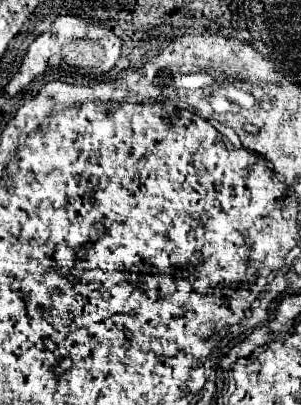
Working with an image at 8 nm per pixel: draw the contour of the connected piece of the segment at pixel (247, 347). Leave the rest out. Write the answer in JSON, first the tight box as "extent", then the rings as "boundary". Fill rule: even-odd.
{"extent":[228,339,253,360],"boundary":[[[246,339],[232,348],[228,355],[232,360],[240,357],[247,358],[251,356],[253,350],[251,343]]]}

